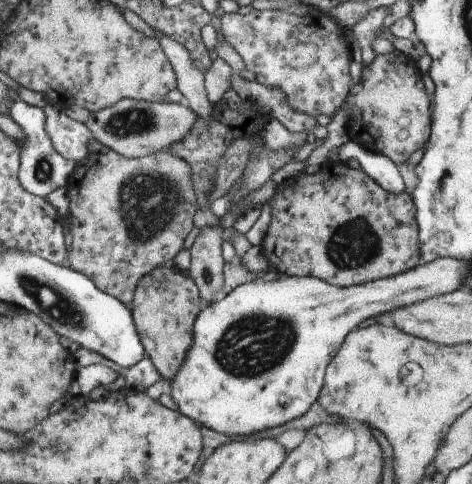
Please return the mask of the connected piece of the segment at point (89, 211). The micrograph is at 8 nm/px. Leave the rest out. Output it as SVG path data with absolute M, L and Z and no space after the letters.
M109 149L109 151L104 154L94 153L79 161L78 168L67 188L67 197L70 202L68 220L70 222L70 229L72 230L71 253L67 265L72 268L72 270L77 270L82 274L86 274L88 278L93 278L94 282L97 283L103 291L106 291L106 294L111 294L121 299L122 304L129 306L132 306L134 302L138 285L140 285L141 282L145 280L145 277L148 277L153 270L160 268L160 266L168 266L172 260L178 256L178 252L184 250L184 242L186 242L188 234L190 234L198 224L197 217L200 215L198 205L201 198L196 188L194 188L193 167L190 166L189 162L186 162L186 160L183 160L183 158L180 158L178 155L173 155L169 151L157 152L156 154L136 158L128 158L125 155L118 154L118 151L112 149Z

